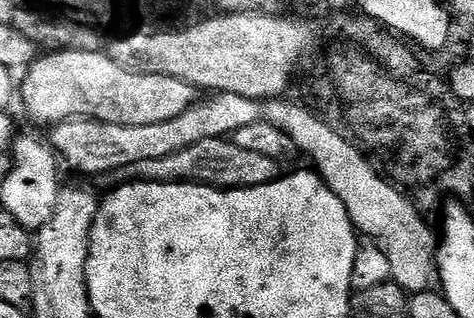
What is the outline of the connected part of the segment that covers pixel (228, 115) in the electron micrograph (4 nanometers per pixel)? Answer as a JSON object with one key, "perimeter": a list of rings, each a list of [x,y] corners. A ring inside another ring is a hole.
{"perimeter":[[[221,92],[203,99],[192,104],[189,110],[177,114],[177,118],[169,118],[169,122],[153,122],[149,126],[121,126],[86,118],[63,120],[50,129],[49,143],[66,167],[68,164],[73,171],[84,172],[87,176],[103,176],[106,172],[107,175],[114,174],[125,166],[133,166],[133,162],[146,162],[152,158],[165,158],[169,154],[177,154],[177,150],[185,150],[189,146],[195,145],[196,142],[205,142],[205,138],[230,137],[237,130],[241,130],[241,126],[249,126],[253,122],[264,120],[285,130],[294,147],[300,148],[315,163],[312,164],[314,171],[318,172],[323,183],[329,186],[329,190],[333,190],[333,194],[337,194],[337,198],[341,198],[351,223],[366,239],[374,240],[375,245],[381,250],[381,254],[385,254],[385,258],[389,258],[389,270],[393,283],[401,286],[403,291],[408,294],[426,292],[432,287],[437,276],[437,236],[435,238],[431,233],[430,226],[423,221],[426,219],[412,206],[406,195],[389,182],[385,182],[385,178],[381,178],[377,174],[375,167],[370,164],[363,153],[357,150],[357,146],[345,142],[345,138],[341,138],[341,134],[334,132],[326,120],[316,115],[310,107],[307,109],[303,104],[294,104],[293,101],[287,100],[288,98],[261,101]]]}

